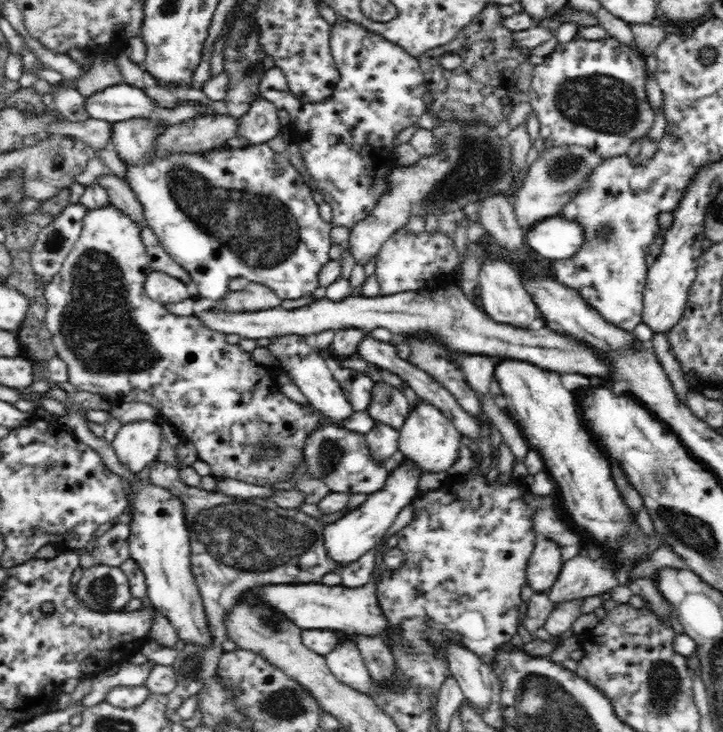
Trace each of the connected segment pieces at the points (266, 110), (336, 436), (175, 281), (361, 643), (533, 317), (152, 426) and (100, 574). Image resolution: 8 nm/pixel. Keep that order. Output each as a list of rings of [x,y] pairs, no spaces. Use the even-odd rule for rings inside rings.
[[[254,97],[248,112],[238,118],[238,135],[243,136],[248,144],[262,144],[272,140],[281,131],[278,108],[264,97]]]
[[[320,424],[306,439],[304,456],[307,461],[306,475],[321,478],[331,492],[372,494],[378,492],[388,478],[385,464],[374,459],[365,435],[336,425]]]
[[[154,270],[147,274],[143,290],[148,297],[158,300],[158,304],[175,303],[198,296],[194,283],[186,284],[178,277]]]
[[[356,635],[353,639],[374,682],[382,687],[385,687],[384,682],[392,682],[396,661],[388,645],[379,636]]]
[[[488,254],[481,264],[479,271],[479,285],[481,290],[482,304],[485,313],[502,324],[515,326],[516,328],[528,328],[538,321],[539,310],[535,306],[531,296],[522,287],[521,280],[509,267],[509,264],[497,258],[497,254]]]
[[[134,421],[122,425],[111,446],[121,464],[131,472],[140,472],[157,460],[162,435],[160,421]]]
[[[104,564],[84,569],[74,589],[79,600],[96,612],[120,611],[132,599],[126,574]]]

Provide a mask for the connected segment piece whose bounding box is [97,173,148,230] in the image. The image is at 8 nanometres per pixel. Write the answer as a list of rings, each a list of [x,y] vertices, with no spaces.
[[[110,173],[97,178],[97,183],[106,190],[111,204],[126,212],[127,216],[131,216],[141,230],[148,226],[144,219],[143,207],[127,181]]]

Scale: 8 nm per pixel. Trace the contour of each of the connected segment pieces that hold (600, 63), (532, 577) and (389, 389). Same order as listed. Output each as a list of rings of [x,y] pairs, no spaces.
[[[614,37],[604,38],[604,40],[588,40],[576,39],[566,43],[560,43],[555,51],[545,57],[544,62],[536,65],[533,70],[532,84],[530,84],[528,104],[540,122],[539,136],[546,141],[554,141],[554,143],[566,143],[566,145],[582,145],[588,149],[594,149],[598,155],[602,156],[602,160],[608,158],[622,156],[627,154],[630,145],[636,140],[646,137],[652,124],[654,124],[654,109],[650,107],[648,94],[646,92],[646,72],[644,59],[640,57],[640,52],[626,43],[615,39]]]
[[[541,538],[535,544],[533,556],[529,559],[529,568],[526,572],[528,586],[532,588],[534,592],[547,593],[558,578],[559,572],[563,568],[560,548],[561,545],[557,542],[546,538]]]
[[[388,382],[373,384],[367,412],[372,419],[392,426],[397,432],[406,421],[410,404],[400,389]]]

